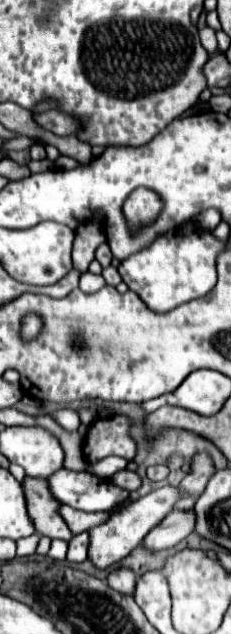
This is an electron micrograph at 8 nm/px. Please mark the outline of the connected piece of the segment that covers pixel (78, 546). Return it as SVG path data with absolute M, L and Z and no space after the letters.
M85 533L75 535L69 541L69 551L67 551L67 561L69 563L81 563L87 559L87 545L89 545L89 537Z

